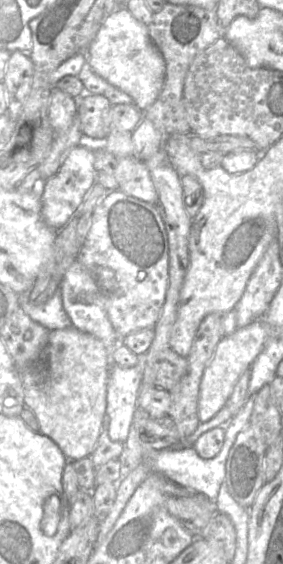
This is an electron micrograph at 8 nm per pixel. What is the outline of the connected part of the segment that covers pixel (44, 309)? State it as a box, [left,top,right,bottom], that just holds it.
[19,285,74,330]

